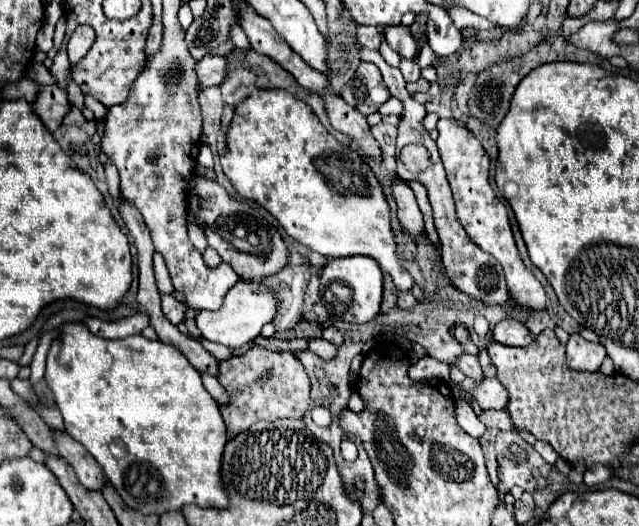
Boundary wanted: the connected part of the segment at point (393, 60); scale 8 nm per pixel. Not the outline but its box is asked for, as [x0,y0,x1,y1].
[379,36,401,67]

